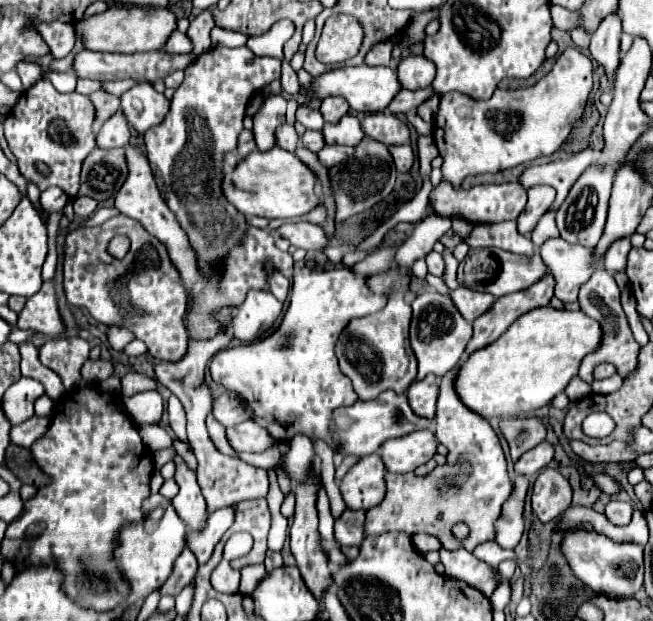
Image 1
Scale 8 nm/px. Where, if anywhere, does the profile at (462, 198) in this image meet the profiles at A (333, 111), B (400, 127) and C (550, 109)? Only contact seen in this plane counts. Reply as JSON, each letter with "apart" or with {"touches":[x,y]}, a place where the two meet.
{"A":"apart","B":"apart","C":{"touches":[450,184]}}

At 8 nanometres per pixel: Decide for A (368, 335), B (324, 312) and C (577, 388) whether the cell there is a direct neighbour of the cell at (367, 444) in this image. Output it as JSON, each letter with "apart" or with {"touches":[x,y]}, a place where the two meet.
{"A":{"touches":[380,394]},"B":{"touches":[332,424]},"C":"apart"}

